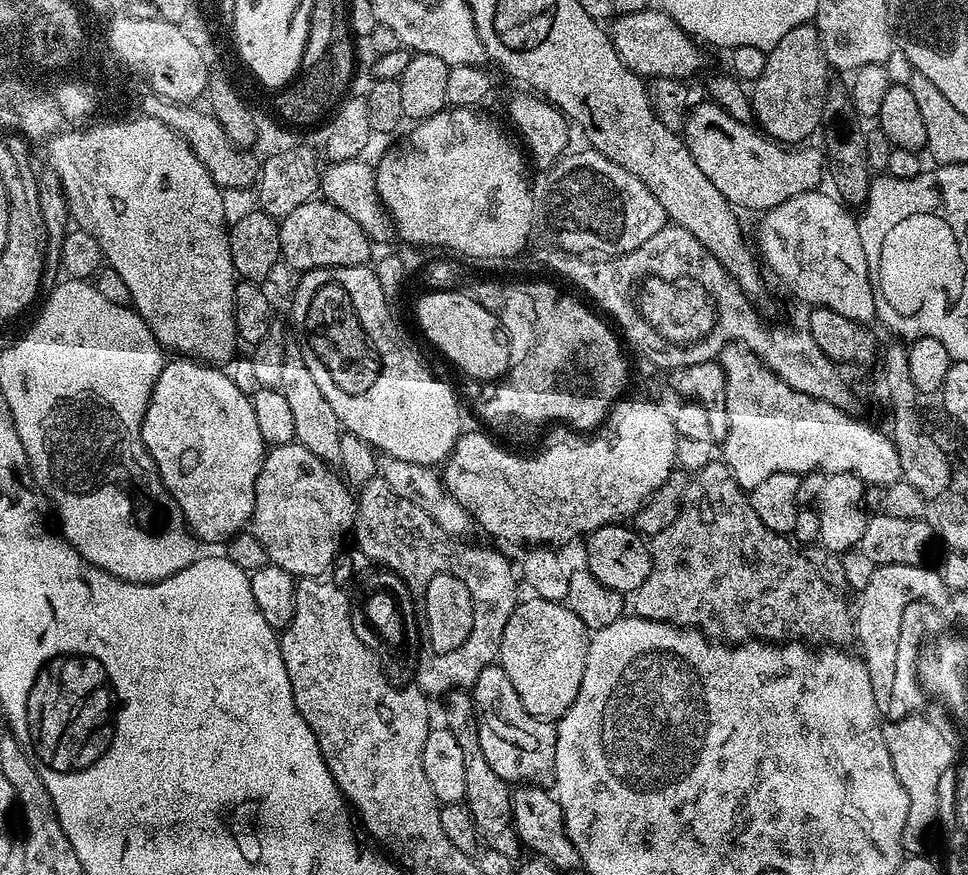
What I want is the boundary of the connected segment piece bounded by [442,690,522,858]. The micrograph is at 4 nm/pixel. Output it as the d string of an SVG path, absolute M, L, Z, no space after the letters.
M457 690L449 692L446 697L448 705L444 708L443 727L454 734L458 747L462 749L462 759L466 761L466 794L463 803L468 805L470 814L476 823L476 830L481 841L485 840L488 848L498 850L498 854L519 857L522 845L516 827L512 824L512 788L507 780L498 778L486 762L486 754L482 754L482 742L478 742L478 726L476 725L476 706L467 691Z

